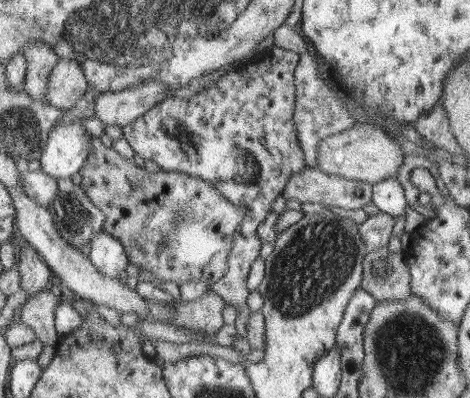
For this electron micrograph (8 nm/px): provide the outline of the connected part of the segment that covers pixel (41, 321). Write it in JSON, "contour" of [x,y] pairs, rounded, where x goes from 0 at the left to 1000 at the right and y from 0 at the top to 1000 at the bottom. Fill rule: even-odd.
{"contour":[[[98,724],[47,766],[45,807],[68,822],[77,847],[94,862],[94,882],[79,902],[89,932],[113,902],[128,849],[115,799],[121,761],[126,761],[126,751],[104,724]]]}

